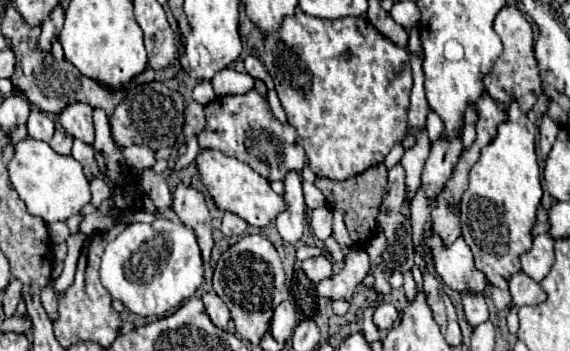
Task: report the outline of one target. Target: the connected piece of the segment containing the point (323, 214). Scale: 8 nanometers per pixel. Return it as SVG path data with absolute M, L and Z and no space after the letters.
M330 206L314 208L310 216L310 226L320 240L326 240L332 234L332 210Z

